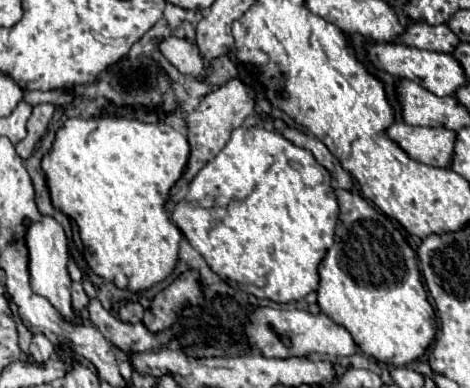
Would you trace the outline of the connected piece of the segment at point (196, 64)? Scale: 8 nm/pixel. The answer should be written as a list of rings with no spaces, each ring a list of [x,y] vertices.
[[[173,35],[161,37],[161,39],[157,39],[157,43],[159,43],[159,49],[165,55],[165,59],[171,65],[175,65],[181,73],[193,75],[193,77],[207,75],[205,59],[201,59],[195,43],[189,43],[187,39],[179,39]]]

